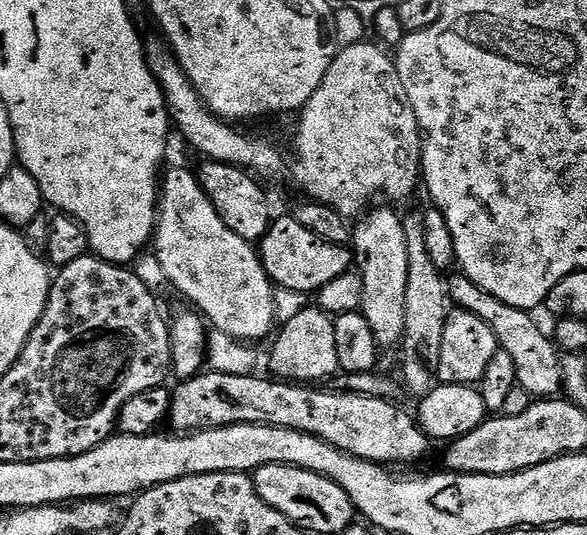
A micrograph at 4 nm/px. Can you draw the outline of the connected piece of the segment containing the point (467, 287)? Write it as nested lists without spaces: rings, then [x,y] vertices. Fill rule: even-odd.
[[[450,273],[447,278],[448,301],[456,309],[466,310],[479,316],[479,320],[483,320],[483,324],[487,324],[487,328],[495,332],[498,347],[503,352],[508,352],[512,362],[515,363],[518,387],[537,400],[554,397],[563,386],[561,381],[562,355],[554,339],[548,333],[545,335],[541,331],[540,324],[533,319],[534,315],[530,311],[511,308],[511,304],[503,304],[503,300],[495,300],[495,296],[484,294],[465,274],[453,273]]]

